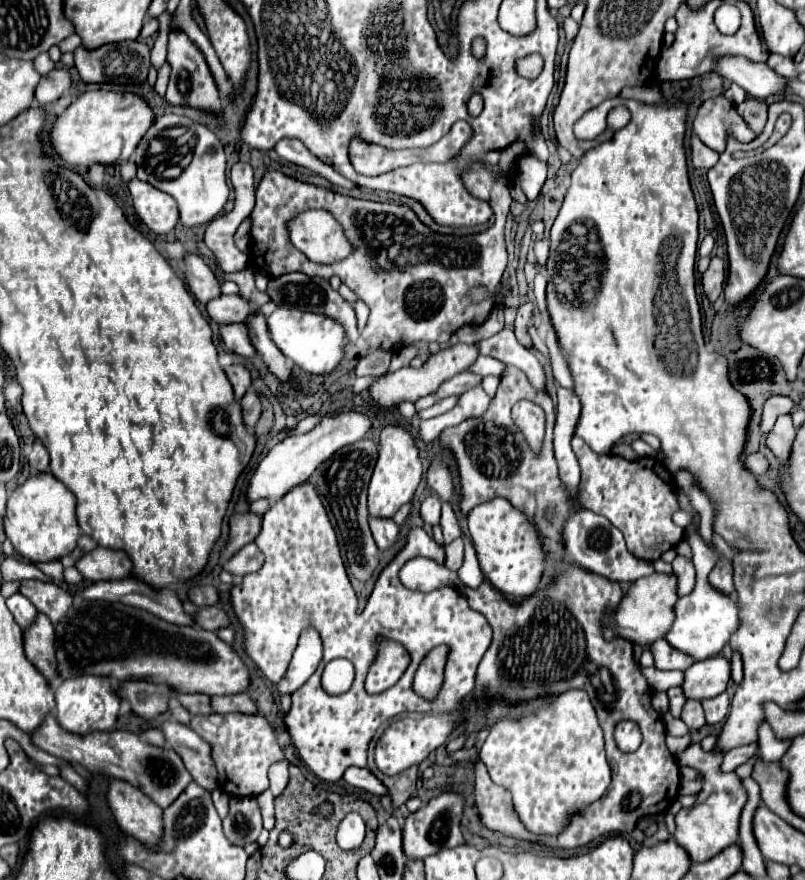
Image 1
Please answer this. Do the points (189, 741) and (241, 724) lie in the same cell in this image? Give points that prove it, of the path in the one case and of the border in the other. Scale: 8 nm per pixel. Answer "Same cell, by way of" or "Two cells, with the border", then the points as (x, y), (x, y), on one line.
Two cells, with the border (189, 725), (190, 729), (193, 729), (204, 741), (207, 741), (207, 744), (210, 744), (212, 757), (218, 770), (218, 788)

